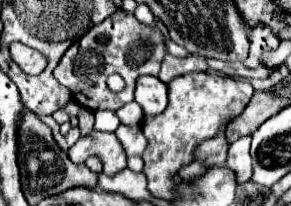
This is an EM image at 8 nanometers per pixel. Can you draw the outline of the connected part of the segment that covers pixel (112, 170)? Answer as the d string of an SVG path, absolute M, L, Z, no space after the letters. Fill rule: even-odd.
M94 131L88 137L80 137L78 143L66 151L66 155L76 165L84 163L90 155L98 155L104 163L104 173L110 177L126 169L126 153L114 133Z

